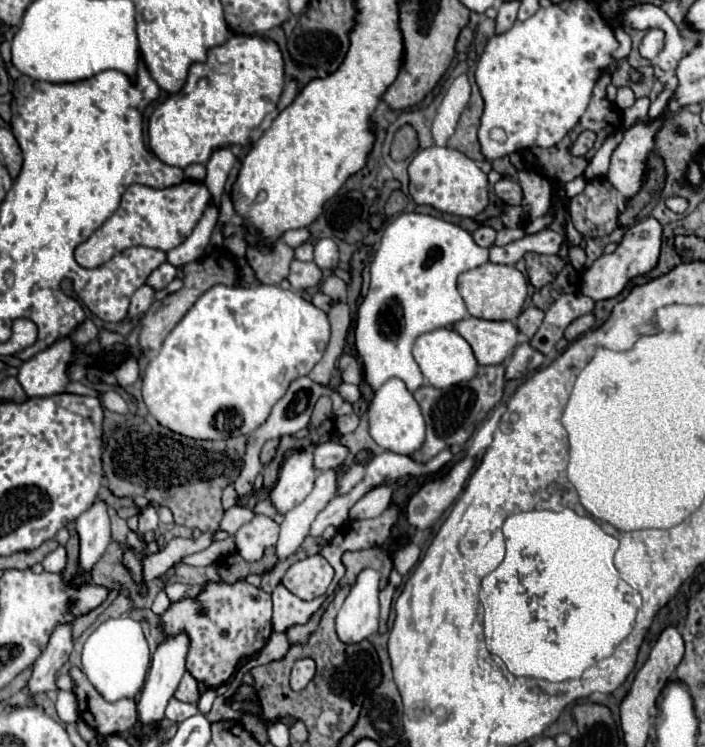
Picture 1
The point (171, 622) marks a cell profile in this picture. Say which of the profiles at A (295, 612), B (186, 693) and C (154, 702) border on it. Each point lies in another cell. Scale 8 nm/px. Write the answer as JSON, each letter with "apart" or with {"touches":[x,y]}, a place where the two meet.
{"A":{"touches":[271,612]},"B":{"touches":[193,676]},"C":{"touches":[188,644]}}

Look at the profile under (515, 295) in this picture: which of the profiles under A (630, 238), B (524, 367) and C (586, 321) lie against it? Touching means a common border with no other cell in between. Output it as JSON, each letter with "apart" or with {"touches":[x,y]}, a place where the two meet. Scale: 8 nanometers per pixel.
{"A":"apart","B":"apart","C":"apart"}

